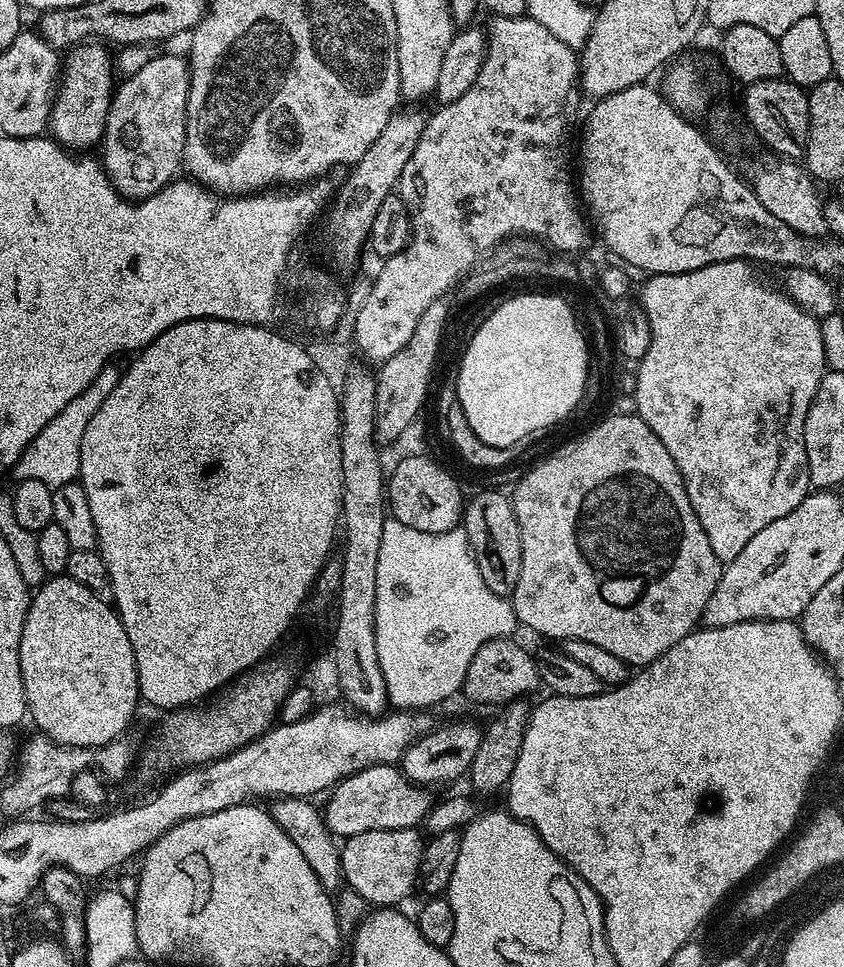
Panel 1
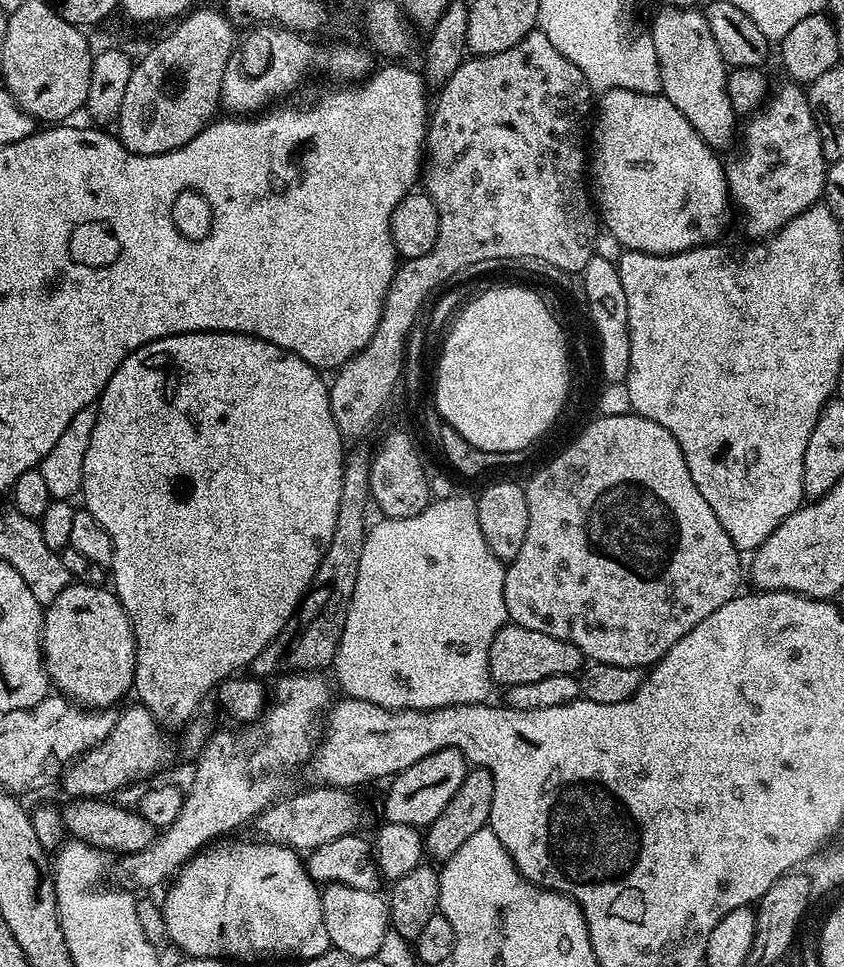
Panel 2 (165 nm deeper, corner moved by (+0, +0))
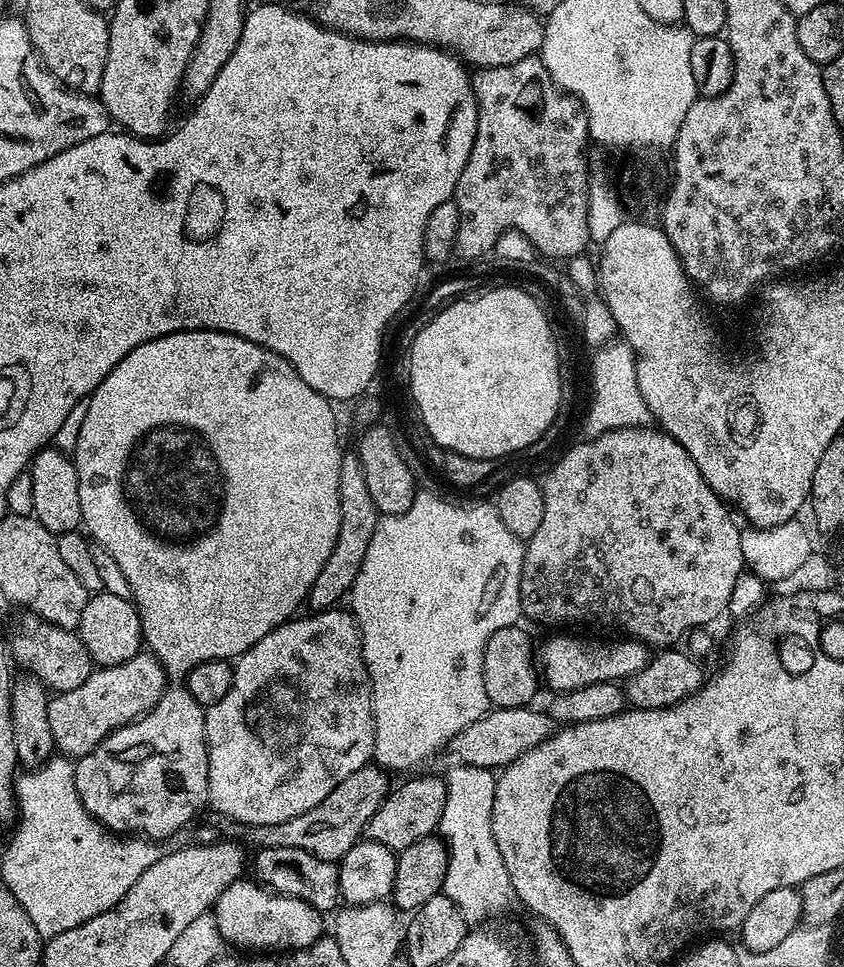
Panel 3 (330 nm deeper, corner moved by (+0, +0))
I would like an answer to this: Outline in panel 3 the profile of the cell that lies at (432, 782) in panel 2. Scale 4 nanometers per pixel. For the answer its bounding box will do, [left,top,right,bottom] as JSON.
[366,775,448,850]

